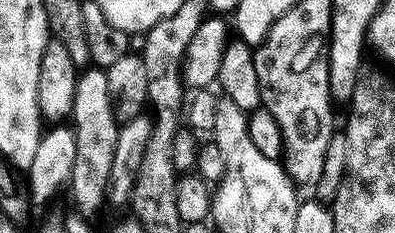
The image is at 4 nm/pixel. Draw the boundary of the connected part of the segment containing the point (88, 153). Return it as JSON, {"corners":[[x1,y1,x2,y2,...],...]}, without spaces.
{"corners":[[87,67,77,79,75,108,73,110,73,130,76,141,76,159,73,163,69,188,75,200,74,208,80,214,95,212,99,204,104,204,109,181,109,171,113,169,113,151,117,151,117,135,120,122,115,120,115,112,109,99,109,83,104,70]]}

